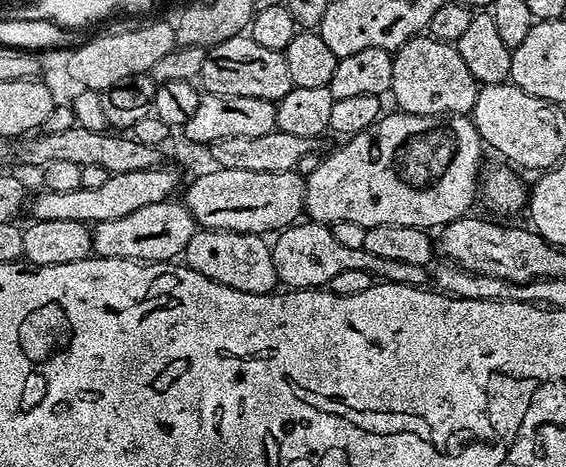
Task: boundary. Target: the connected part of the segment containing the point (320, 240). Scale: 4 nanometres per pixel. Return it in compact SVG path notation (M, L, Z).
M316 222L290 224L272 241L271 247L277 279L282 285L285 284L284 287L289 290L325 288L329 280L335 278L335 274L340 274L342 270L351 270L352 268L372 272L374 277L390 284L416 284L421 286L427 280L427 272L424 267L411 262L397 262L387 258L377 258L375 254L365 251L364 248L342 246L335 239L332 227L327 224L318 224Z

